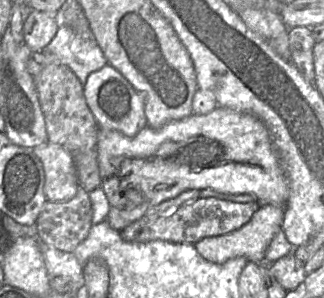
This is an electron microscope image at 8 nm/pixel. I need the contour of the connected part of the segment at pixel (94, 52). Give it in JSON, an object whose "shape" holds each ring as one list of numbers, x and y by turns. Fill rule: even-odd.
{"shape":[[60,20,58,31,43,51,55,55,85,85,90,74,109,64,95,38,83,39]]}

